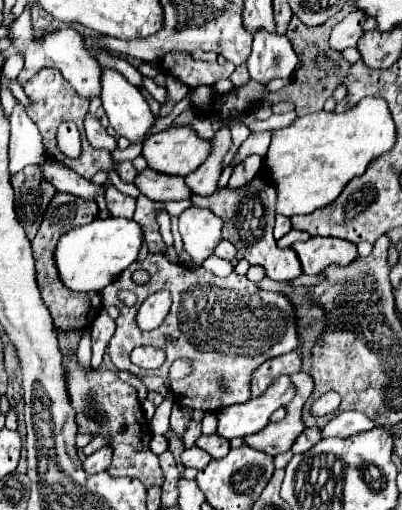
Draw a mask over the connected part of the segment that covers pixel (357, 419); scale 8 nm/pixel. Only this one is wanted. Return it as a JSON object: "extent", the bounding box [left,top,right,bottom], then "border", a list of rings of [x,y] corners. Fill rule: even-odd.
{"extent":[321,412,375,438],"border":[[[341,412],[337,416],[333,416],[333,420],[329,420],[329,424],[321,430],[323,438],[331,438],[331,436],[339,436],[339,438],[349,438],[353,434],[359,432],[367,432],[375,428],[375,424],[363,416],[363,412]]]}

